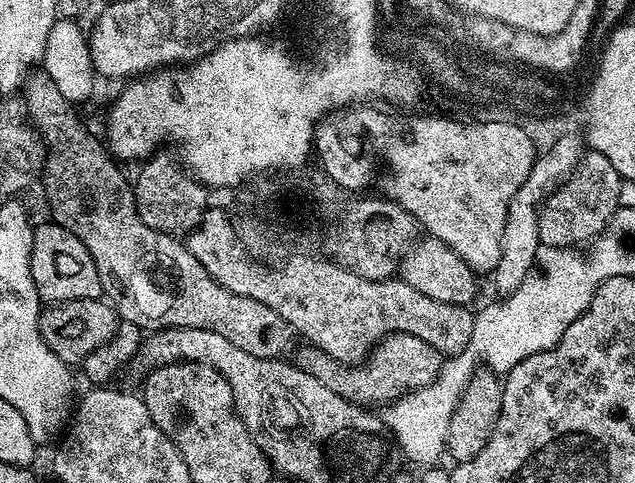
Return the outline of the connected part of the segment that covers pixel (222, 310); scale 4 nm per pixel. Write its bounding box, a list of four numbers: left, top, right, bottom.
[23,70,291,358]

